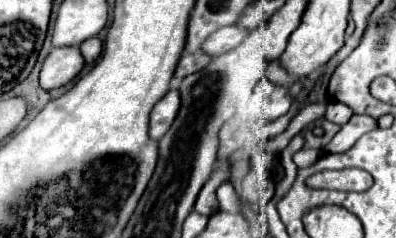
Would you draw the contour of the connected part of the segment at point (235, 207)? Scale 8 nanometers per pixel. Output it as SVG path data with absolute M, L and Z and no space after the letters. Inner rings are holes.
M224 182L222 186L218 186L216 196L218 196L218 202L220 202L220 210L226 210L226 212L240 212L238 196L236 196L236 190L232 188L230 182Z

